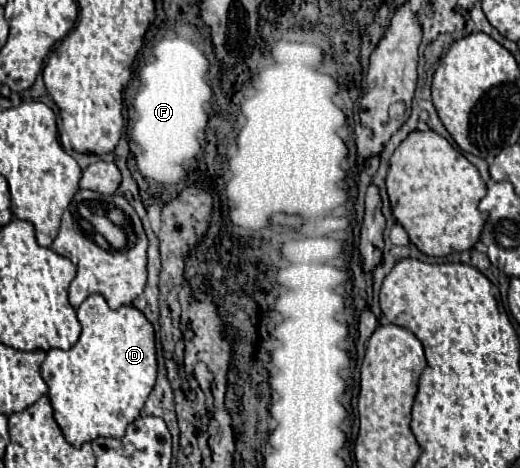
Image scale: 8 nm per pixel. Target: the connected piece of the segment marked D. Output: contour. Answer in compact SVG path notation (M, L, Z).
M91 294L77 308L77 318L81 322L81 336L77 344L69 350L47 352L47 358L41 366L43 380L49 386L49 398L55 410L55 420L69 444L79 448L85 442L91 442L99 436L121 438L125 428L141 414L145 400L157 378L157 358L155 358L155 330L151 322L135 306L125 304L117 310L111 310L101 294Z

